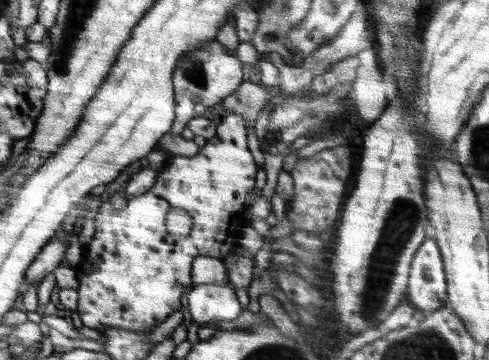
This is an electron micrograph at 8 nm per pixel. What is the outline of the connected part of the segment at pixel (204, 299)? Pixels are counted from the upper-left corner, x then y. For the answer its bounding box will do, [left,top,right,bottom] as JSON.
[187,283,243,331]

